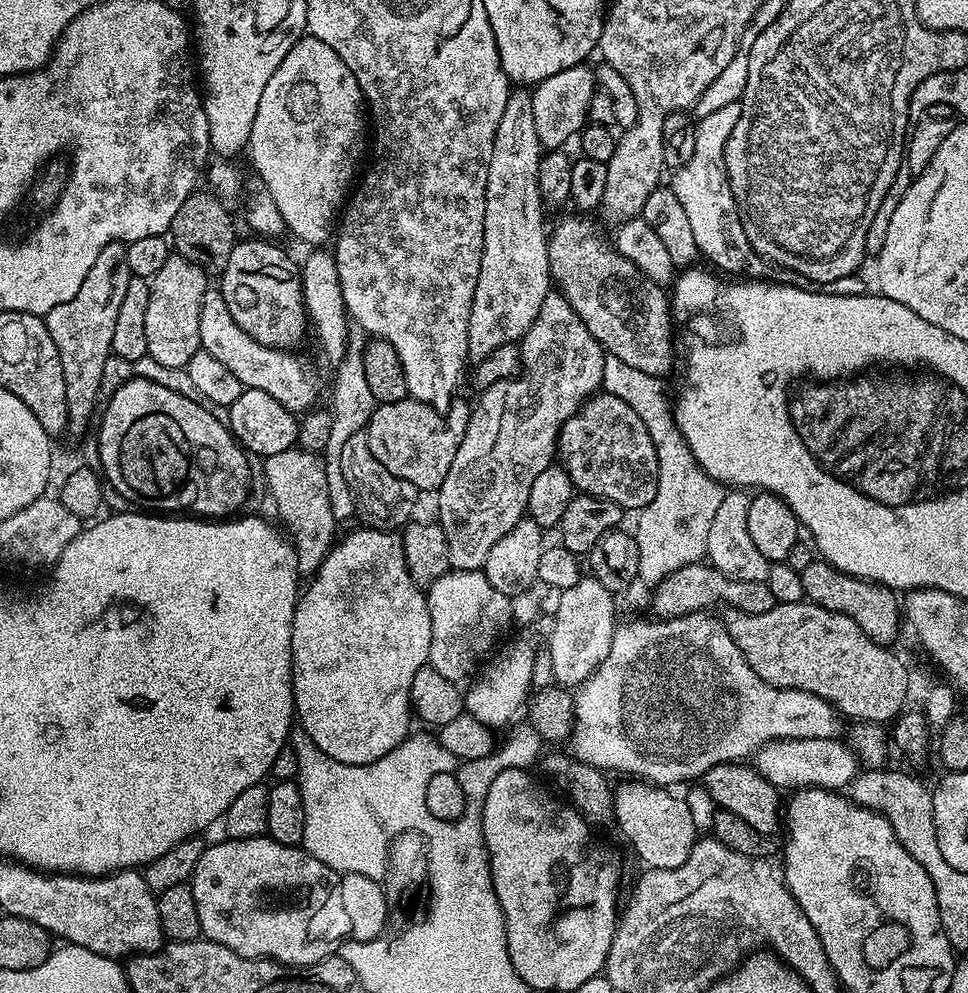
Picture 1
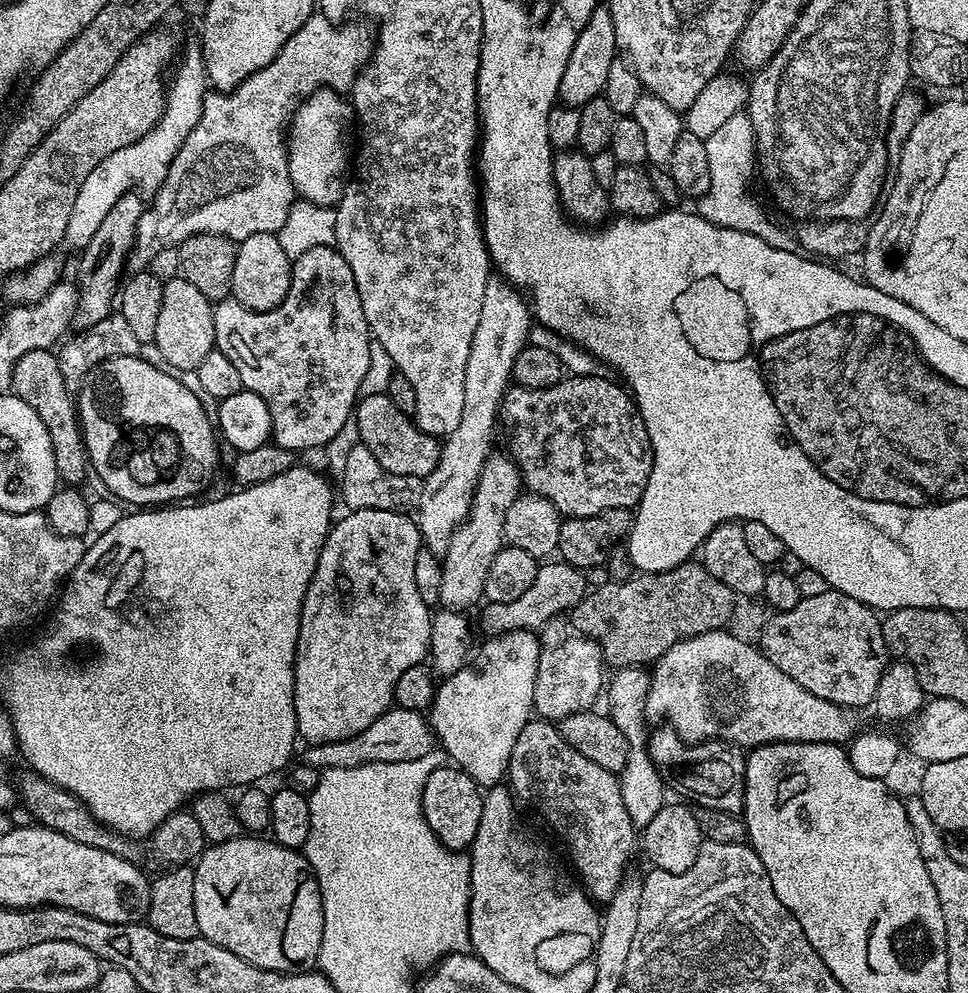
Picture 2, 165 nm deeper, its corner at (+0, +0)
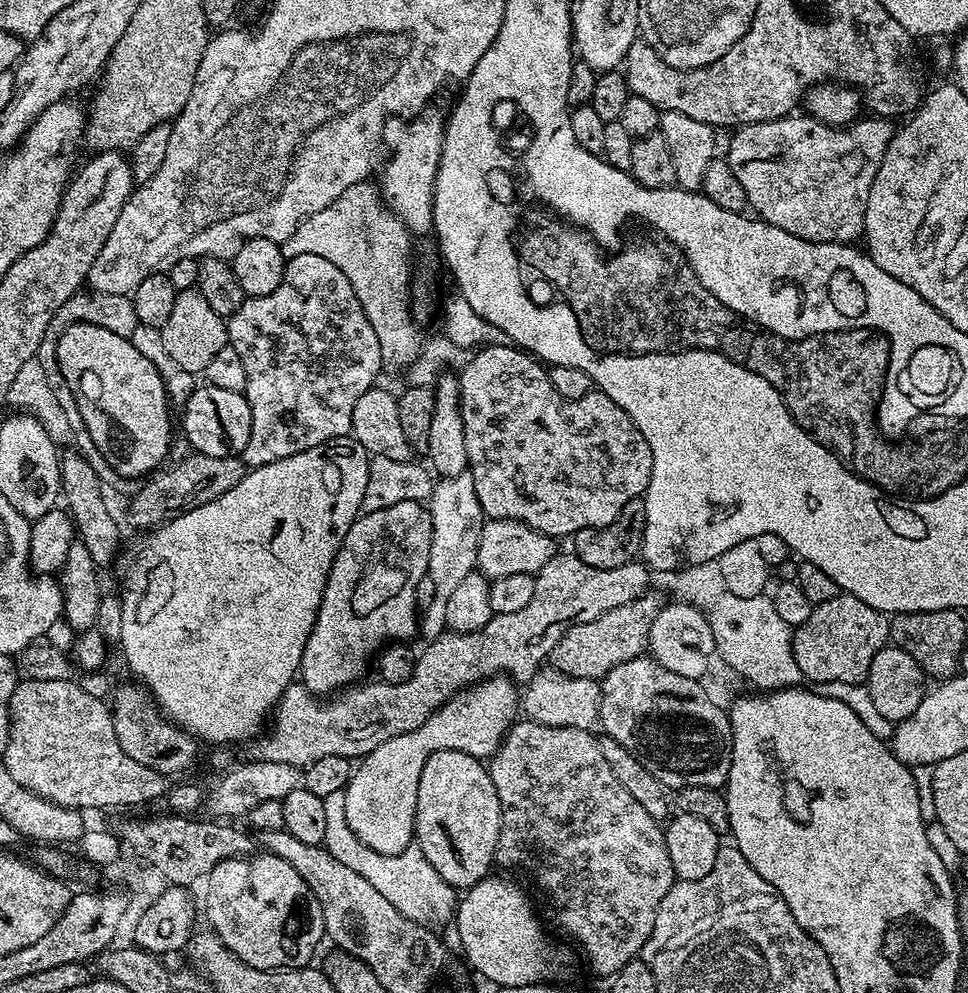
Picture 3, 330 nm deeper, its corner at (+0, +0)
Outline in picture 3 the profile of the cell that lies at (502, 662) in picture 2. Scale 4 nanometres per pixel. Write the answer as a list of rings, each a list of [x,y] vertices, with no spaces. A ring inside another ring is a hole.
[[[501,674],[491,676],[481,684],[474,684],[464,689],[451,700],[446,701],[418,730],[398,734],[398,738],[390,738],[378,746],[378,750],[370,750],[353,767],[350,782],[344,787],[344,817],[354,830],[357,838],[370,850],[378,850],[378,854],[402,854],[402,850],[413,847],[416,835],[416,814],[414,811],[414,790],[418,786],[418,778],[422,774],[422,766],[426,766],[426,758],[438,750],[458,750],[462,754],[470,754],[476,760],[487,761],[500,748],[508,729],[512,727],[518,716],[518,688],[507,676]]]

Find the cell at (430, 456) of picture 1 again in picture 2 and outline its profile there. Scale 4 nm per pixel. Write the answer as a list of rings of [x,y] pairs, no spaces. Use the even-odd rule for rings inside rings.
[[[388,395],[363,397],[354,409],[354,421],[360,431],[360,443],[368,447],[370,454],[374,454],[390,474],[423,478],[438,466],[441,445],[437,437],[423,432],[409,413],[398,410],[398,406],[390,402]]]

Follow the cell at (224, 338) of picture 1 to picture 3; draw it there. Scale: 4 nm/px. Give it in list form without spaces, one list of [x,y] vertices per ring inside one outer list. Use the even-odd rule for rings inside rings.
[[[298,254],[294,259],[287,261],[284,266],[284,281],[265,296],[249,296],[238,306],[238,310],[232,316],[227,317],[228,342],[231,348],[237,352],[238,358],[242,358],[242,367],[246,369],[246,386],[244,397],[250,406],[250,442],[246,442],[242,453],[242,459],[249,469],[261,468],[270,462],[278,462],[282,458],[290,458],[290,454],[302,454],[302,450],[310,450],[314,446],[329,444],[332,440],[347,437],[352,430],[354,418],[354,406],[366,390],[370,390],[377,383],[376,375],[382,372],[380,359],[380,343],[378,334],[374,334],[374,326],[370,326],[370,320],[362,310],[362,302],[358,302],[358,294],[354,294],[354,286],[350,286],[350,278],[334,266],[334,262],[326,262],[326,258],[318,258],[318,254]]]

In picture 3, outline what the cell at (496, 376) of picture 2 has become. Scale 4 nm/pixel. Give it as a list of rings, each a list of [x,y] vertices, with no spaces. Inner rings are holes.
[[[471,475],[449,476],[435,481],[432,499],[426,504],[432,519],[432,537],[430,538],[430,562],[428,563],[427,583],[432,597],[430,606],[423,609],[418,620],[418,632],[425,641],[437,640],[444,635],[446,622],[446,602],[450,594],[476,568],[478,538],[482,534],[485,514],[474,494],[474,482]]]

